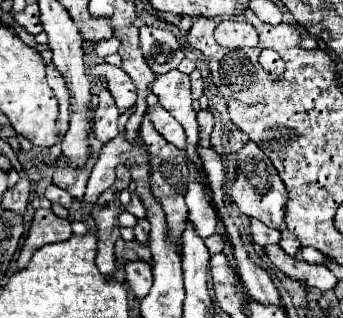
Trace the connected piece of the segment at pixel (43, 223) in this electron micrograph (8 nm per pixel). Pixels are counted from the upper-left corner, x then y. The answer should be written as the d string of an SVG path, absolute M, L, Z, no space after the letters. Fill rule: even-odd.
M37 210L33 216L33 224L29 230L29 236L25 238L25 244L21 248L19 260L17 260L17 268L21 270L23 266L27 266L27 262L31 260L31 256L45 244L53 244L53 242L65 242L73 236L71 232L71 222L57 218L51 210Z

